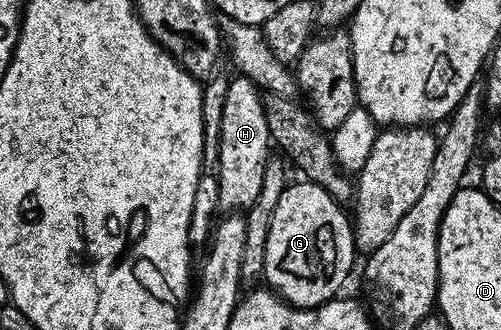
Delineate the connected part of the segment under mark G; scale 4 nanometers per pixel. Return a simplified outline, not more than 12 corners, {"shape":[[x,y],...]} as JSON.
{"shape":[[287,184],[264,281],[289,305],[339,296],[354,265],[343,206]]}

